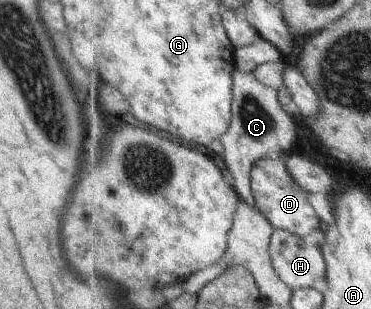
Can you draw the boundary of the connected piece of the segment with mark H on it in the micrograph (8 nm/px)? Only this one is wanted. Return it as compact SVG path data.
M278 228L272 234L270 253L273 266L294 292L326 281L327 263L320 246L309 246L303 237Z

